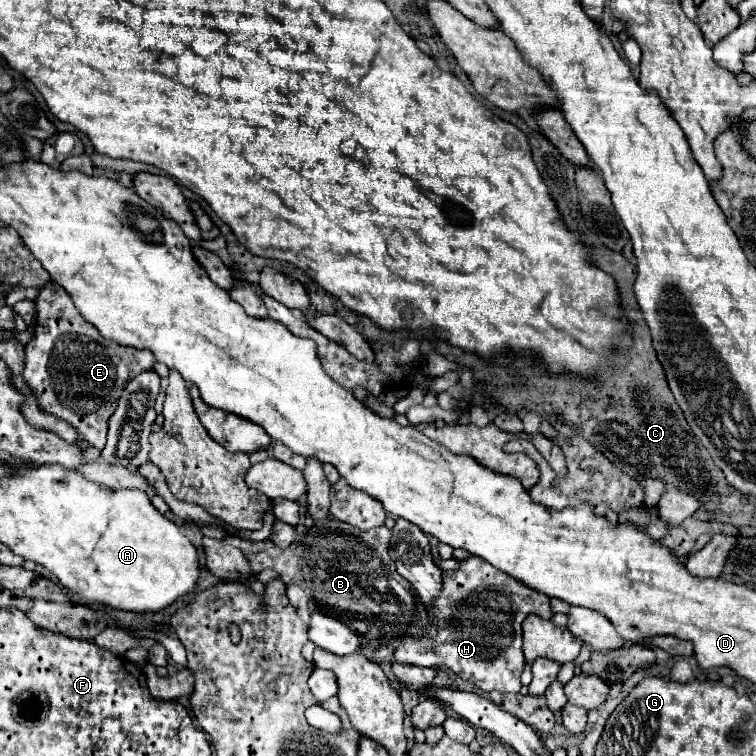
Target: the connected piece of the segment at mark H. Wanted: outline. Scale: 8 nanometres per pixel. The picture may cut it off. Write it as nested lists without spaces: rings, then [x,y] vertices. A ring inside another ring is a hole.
[[[466,558],[458,570],[444,572],[442,596],[432,608],[434,624],[420,638],[402,642],[394,658],[404,664],[438,666],[446,664],[458,676],[484,692],[518,692],[524,670],[522,656],[522,622],[528,614],[550,616],[550,600],[542,592],[528,588],[506,572],[490,566],[482,558]],[[442,638],[446,638],[442,642]]]

